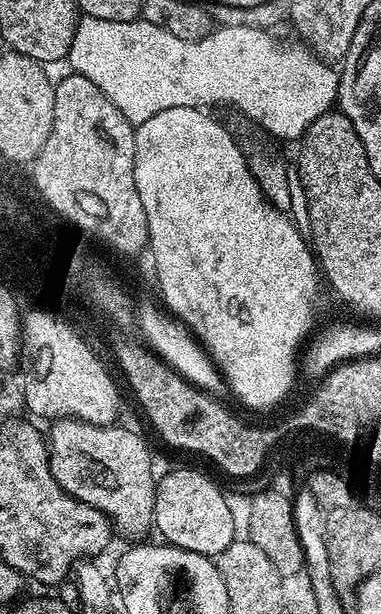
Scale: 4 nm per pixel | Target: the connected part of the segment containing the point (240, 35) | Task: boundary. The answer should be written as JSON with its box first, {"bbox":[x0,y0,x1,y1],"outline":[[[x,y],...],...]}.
{"bbox":[66,16,340,143],"outline":[[[84,16],[76,23],[66,62],[72,65],[69,67],[75,73],[98,84],[106,100],[110,100],[110,104],[114,104],[114,108],[118,108],[118,112],[122,112],[122,116],[126,116],[133,127],[150,120],[150,116],[158,116],[158,112],[166,112],[166,108],[213,108],[218,102],[233,102],[266,133],[295,143],[304,137],[310,124],[317,122],[337,105],[340,76],[303,42],[279,42],[265,30],[259,26],[217,25],[198,40],[178,40],[178,36],[166,32],[166,28],[158,28],[158,24],[143,20],[123,22]]]}

